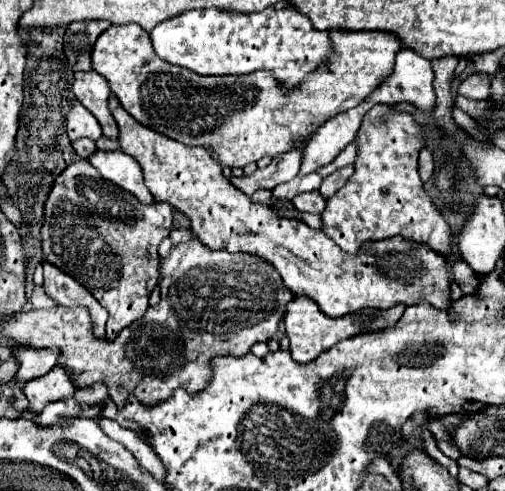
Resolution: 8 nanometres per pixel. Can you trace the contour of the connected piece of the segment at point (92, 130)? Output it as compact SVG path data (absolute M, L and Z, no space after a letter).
M75 103L67 115L67 135L71 141L81 137L89 137L97 141L103 133L97 119L81 103Z

